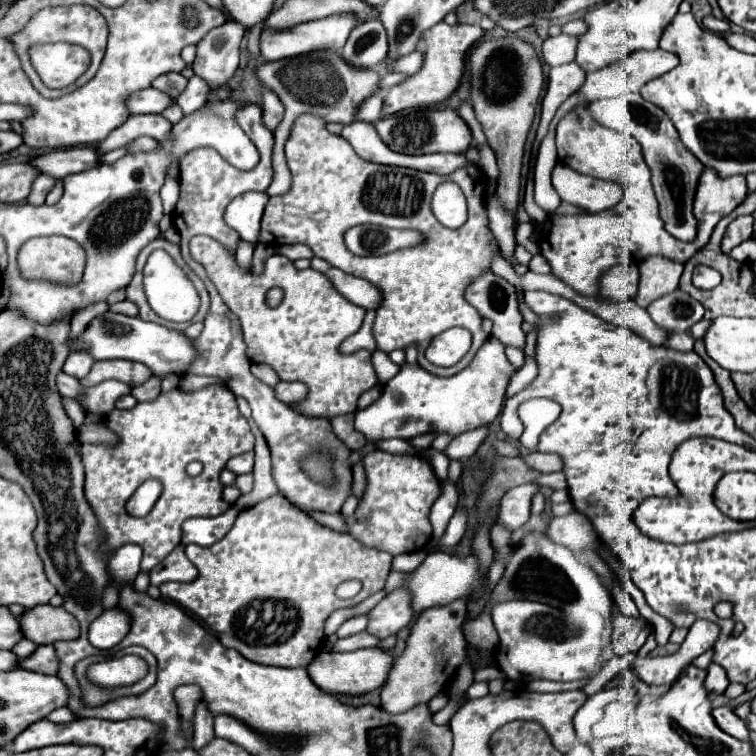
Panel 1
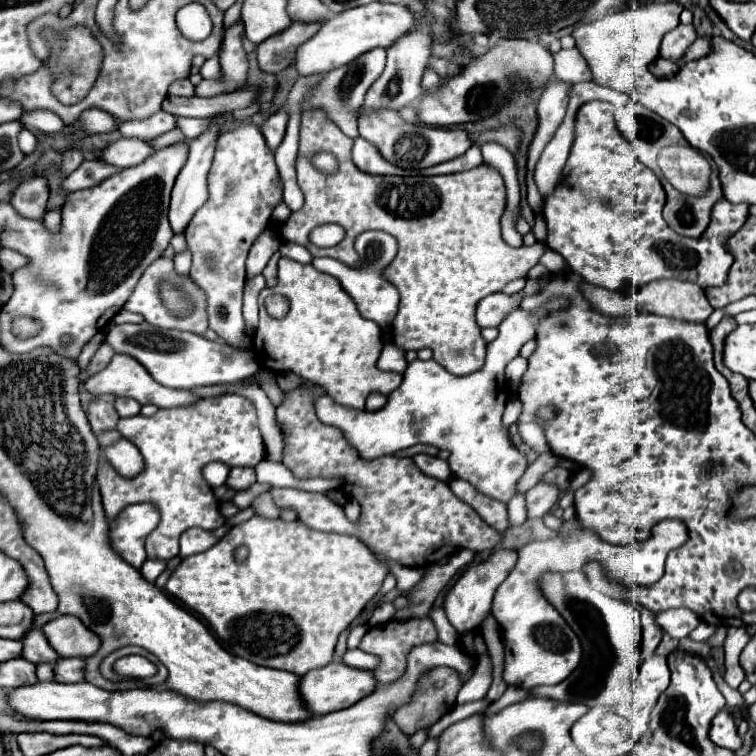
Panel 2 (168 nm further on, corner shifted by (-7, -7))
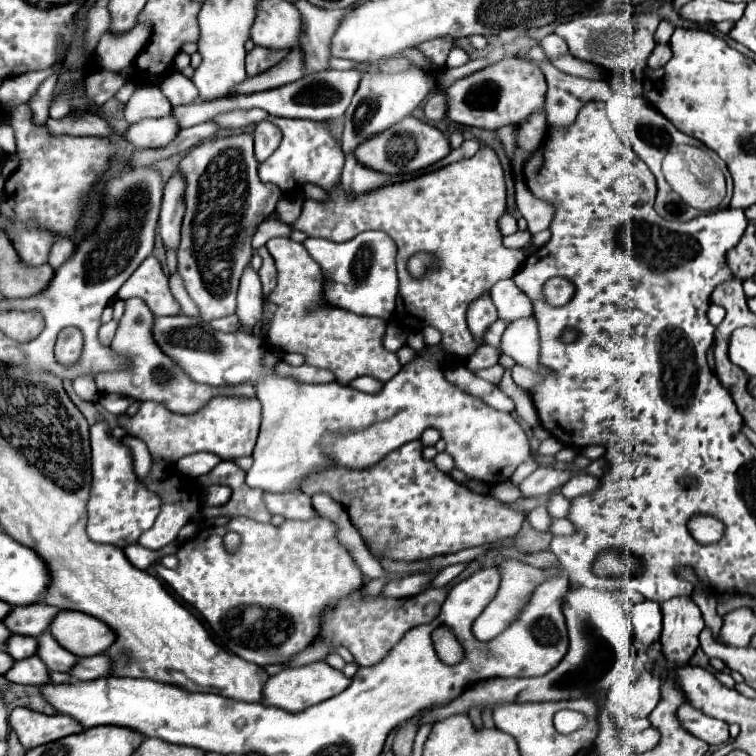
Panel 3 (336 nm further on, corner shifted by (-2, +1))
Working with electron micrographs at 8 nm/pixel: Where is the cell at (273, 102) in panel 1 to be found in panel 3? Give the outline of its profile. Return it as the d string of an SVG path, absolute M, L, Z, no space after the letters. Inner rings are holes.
M262 120L256 124L256 130L254 130L254 152L256 152L256 158L260 162L264 162L280 144L280 138L282 138L282 132L278 126L270 124L268 120Z

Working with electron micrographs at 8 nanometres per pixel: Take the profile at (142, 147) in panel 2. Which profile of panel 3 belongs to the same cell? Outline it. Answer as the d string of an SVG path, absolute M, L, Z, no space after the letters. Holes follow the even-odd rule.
M172 116L158 120L140 120L136 124L130 124L130 128L124 132L124 140L136 148L158 148L162 144L168 144L178 130L180 128L176 126L176 120Z

